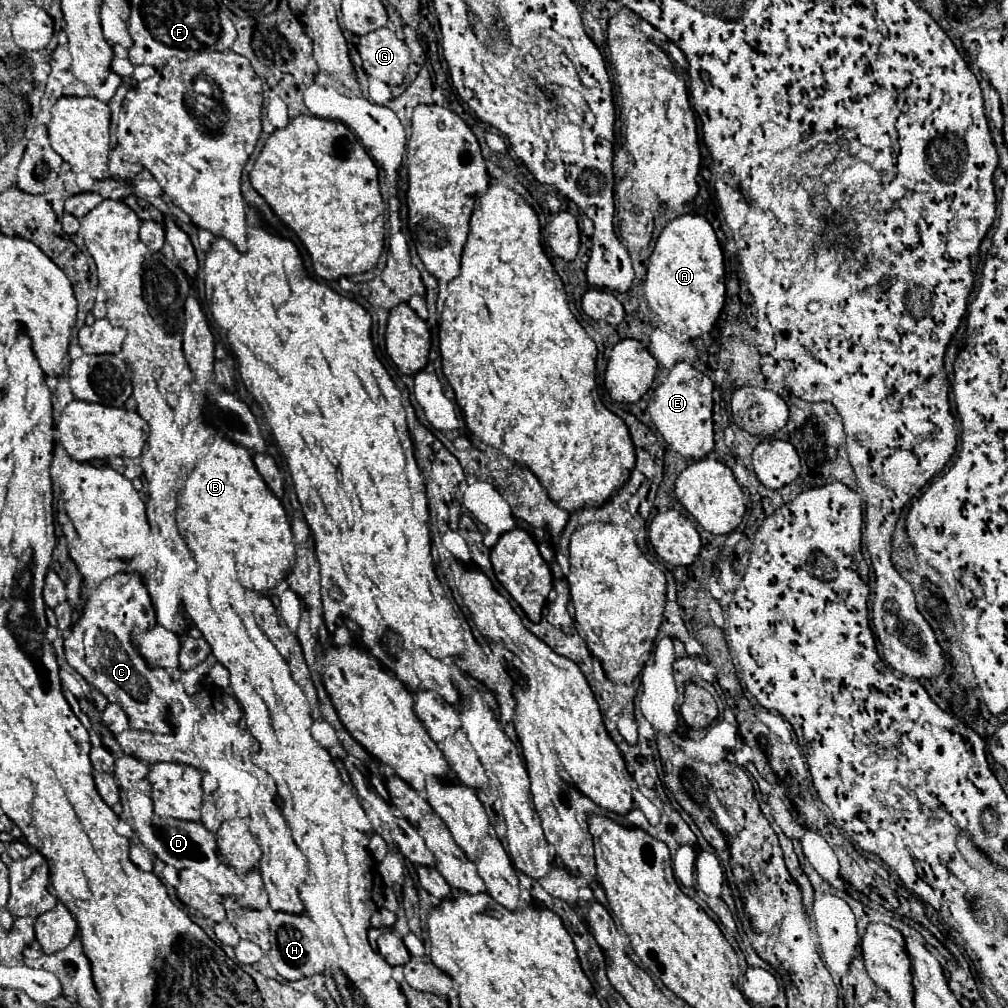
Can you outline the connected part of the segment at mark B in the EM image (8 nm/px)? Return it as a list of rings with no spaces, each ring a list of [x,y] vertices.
[[[217,436],[215,444],[205,454],[203,462],[191,472],[185,482],[185,510],[197,540],[211,550],[229,550],[237,560],[237,574],[245,588],[267,592],[279,582],[285,582],[297,562],[297,540],[293,528],[279,498],[269,490],[263,476],[257,472],[251,452],[241,446],[229,444],[223,436]]]

